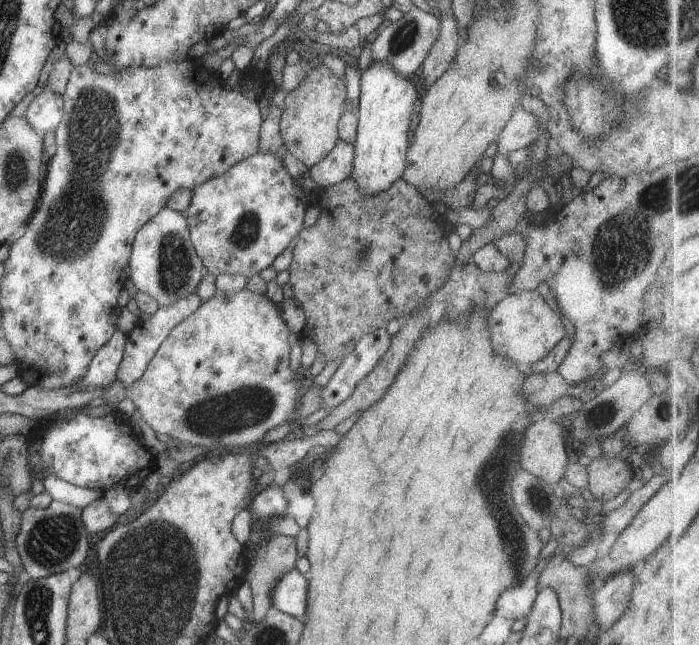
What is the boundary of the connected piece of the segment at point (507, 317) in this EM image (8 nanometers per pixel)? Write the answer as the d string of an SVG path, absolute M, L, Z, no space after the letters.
M518 291L506 295L491 308L489 333L495 353L508 357L519 369L542 360L565 337L564 325L538 291Z

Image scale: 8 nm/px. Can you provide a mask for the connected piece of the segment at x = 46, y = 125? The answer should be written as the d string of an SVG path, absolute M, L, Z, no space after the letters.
M45 88L28 106L24 117L42 136L48 131L55 132L63 117L63 96Z

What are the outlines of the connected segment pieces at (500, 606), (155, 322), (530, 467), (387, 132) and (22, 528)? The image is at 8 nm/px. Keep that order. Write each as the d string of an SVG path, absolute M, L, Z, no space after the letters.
M523 583L511 586L499 594L495 604L495 614L506 620L518 620L528 616L537 597L536 587L526 586Z
M194 292L184 298L179 298L171 305L162 305L154 314L143 317L141 321L137 322L135 327L126 334L127 341L118 369L117 380L127 385L136 382L144 374L149 362L154 358L162 342L168 338L171 330L179 322L188 318L200 306L201 301L201 298Z
M548 418L534 421L526 429L521 444L520 467L549 485L558 485L570 463L564 436L566 432L556 421Z
M374 60L367 68L361 70L361 93L357 106L357 140L353 144L355 157L353 160L352 179L361 186L368 195L388 190L391 184L400 179L407 167L407 150L411 140L408 130L414 116L414 102L418 100L418 92L413 78L402 76L393 69L389 62Z
M54 499L48 507L28 507L22 512L17 535L13 538L21 566L30 580L64 573L68 568L81 568L91 547L90 534L82 522L83 508Z

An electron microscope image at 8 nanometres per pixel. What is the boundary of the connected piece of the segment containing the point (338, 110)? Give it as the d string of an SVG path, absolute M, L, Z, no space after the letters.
M318 65L308 71L308 76L291 90L285 98L285 108L281 116L283 133L287 138L288 154L303 162L307 167L320 162L336 146L338 120L346 111L346 82L326 67Z

